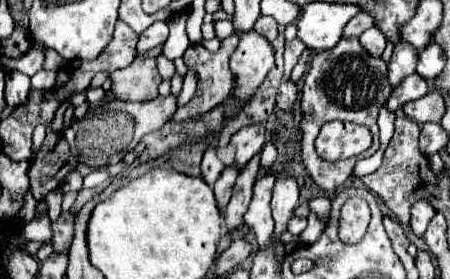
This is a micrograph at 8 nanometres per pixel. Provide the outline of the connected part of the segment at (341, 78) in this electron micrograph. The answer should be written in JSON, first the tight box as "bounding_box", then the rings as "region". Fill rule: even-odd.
{"bounding_box":[301,38,391,194],"region":[[[341,38],[337,46],[317,52],[315,58],[309,64],[309,70],[303,78],[305,86],[301,92],[301,110],[309,120],[305,120],[305,132],[303,132],[303,150],[301,150],[301,160],[305,166],[305,172],[313,178],[315,184],[319,184],[327,194],[333,194],[343,182],[351,176],[353,166],[357,160],[370,157],[379,150],[379,130],[377,130],[377,114],[381,104],[387,102],[391,96],[391,86],[387,84],[387,70],[377,70],[379,60],[369,58],[369,54],[361,48],[357,38]],[[329,120],[341,120],[341,122],[353,122],[359,126],[365,126],[371,130],[373,144],[369,146],[367,152],[361,152],[359,156],[337,160],[337,162],[327,162],[321,160],[315,152],[315,138],[321,130],[321,126]]]}

